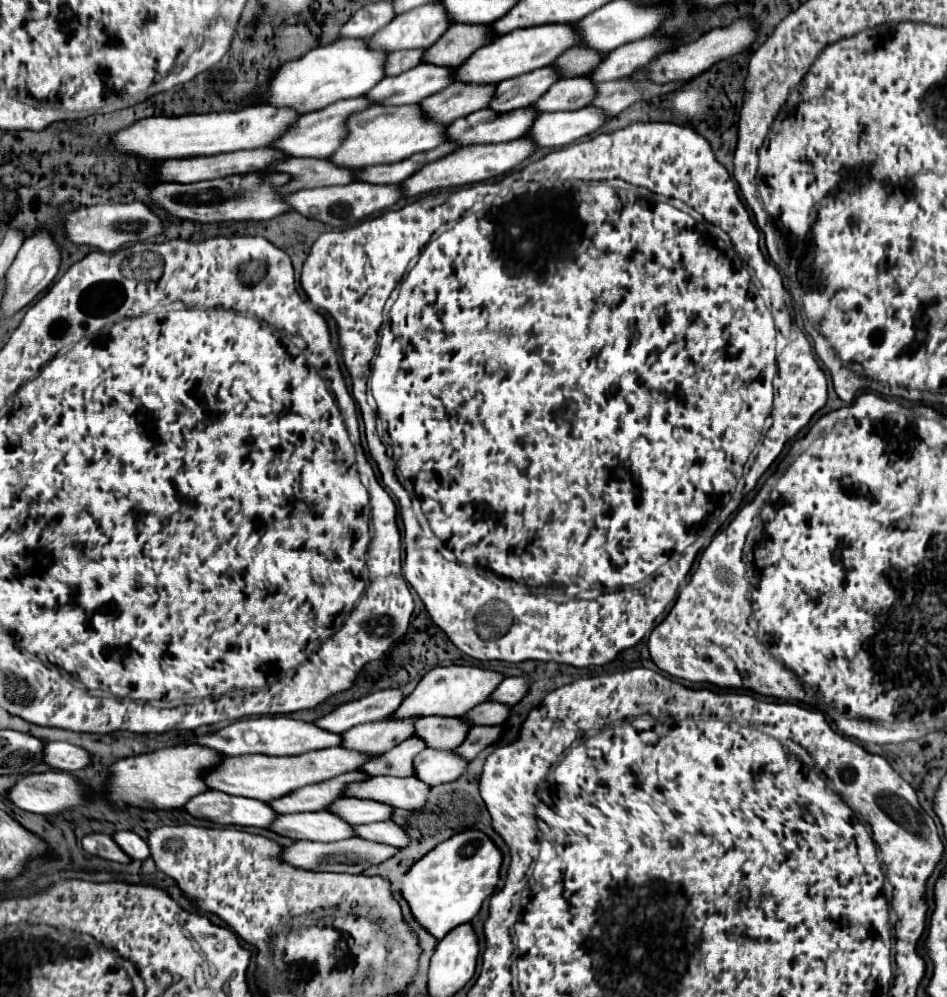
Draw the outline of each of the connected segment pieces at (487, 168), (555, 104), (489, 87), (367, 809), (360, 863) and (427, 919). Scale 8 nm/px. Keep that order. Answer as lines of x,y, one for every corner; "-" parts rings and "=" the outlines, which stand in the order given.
522,136
522,138
510,140
506,144
474,144
474,146
458,148
456,152
452,152
452,154
448,154
432,164
422,166
408,180
404,180
406,198
418,196
418,194
424,194
424,192
430,192
436,188
466,186
466,184
484,182
484,180
494,178
494,176
502,176
502,174
510,172
512,168
516,168
518,164
522,164
526,158
530,158
536,150
538,150
538,144
534,144
534,140
530,136
=
590,76
562,78
542,98
534,102
534,108
538,112
560,112
562,108
580,110
590,106
594,88
596,84
590,80
=
456,82
428,96
420,102
424,112
444,124
458,120
460,116
468,116
470,112
488,108
490,96
494,96
494,88
498,84
470,84
470,82
=
350,798
336,800
330,806
330,810
356,826
388,820
394,814
394,808
390,808
390,804
378,804
376,800
350,800
=
348,838
348,840
340,840
340,842
330,842
330,844
324,844
324,842
296,842
296,844
288,846
282,856
292,866
306,868
306,870
360,874
360,872
364,872
366,868
370,868
374,864
386,862
390,856
394,856
394,852
400,852
400,848
394,848
390,844
370,844
368,840
=
478,830
470,832
458,832
458,836
450,836
450,840
444,840
438,844
438,848
432,848
430,854
426,854
422,860
418,860
402,878
402,894
408,900
414,918
438,940
442,940
452,928
458,924
470,922
482,908
484,900
492,896
500,882
500,866
502,866
502,850
484,834

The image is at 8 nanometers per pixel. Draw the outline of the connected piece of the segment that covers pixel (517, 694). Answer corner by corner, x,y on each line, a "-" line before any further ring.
512,676
512,678
506,678
498,688
496,692
492,694
490,700
498,700
498,702
504,702
504,704
518,704
518,700
522,700
522,696
526,696
526,692
530,690
530,678
528,676

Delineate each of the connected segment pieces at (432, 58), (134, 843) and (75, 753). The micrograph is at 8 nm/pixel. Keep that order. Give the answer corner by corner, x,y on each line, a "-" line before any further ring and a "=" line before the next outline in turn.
452,24
444,36
426,50
424,62
458,68
494,38
496,34
490,24
=
122,830
122,832
114,832
112,840
122,848
122,852
126,856
130,856
132,860
146,860
150,856
148,844
132,830
=
48,742
44,748
44,760
48,766
64,772
76,772
92,762
88,750
70,742

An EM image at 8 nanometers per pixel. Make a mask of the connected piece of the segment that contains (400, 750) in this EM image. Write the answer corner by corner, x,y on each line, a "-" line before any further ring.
412,736
410,740
404,740
384,756
378,756
376,760
366,762
360,770
364,770
370,776
412,776
414,774
414,756
418,752
426,750
426,742

